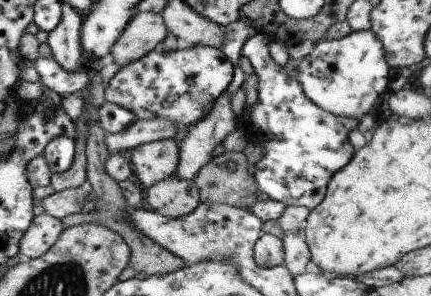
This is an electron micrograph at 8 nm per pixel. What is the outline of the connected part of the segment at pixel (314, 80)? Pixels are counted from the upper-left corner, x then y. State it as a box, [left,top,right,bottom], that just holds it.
[294,31,389,121]

